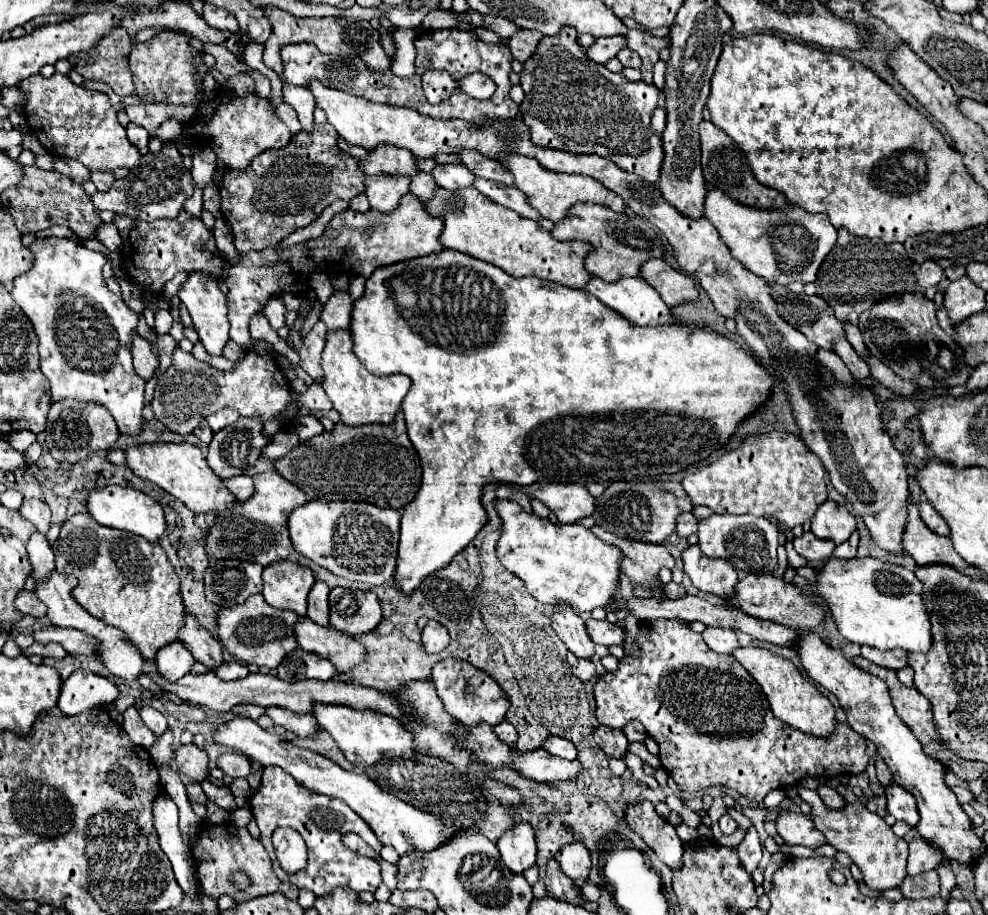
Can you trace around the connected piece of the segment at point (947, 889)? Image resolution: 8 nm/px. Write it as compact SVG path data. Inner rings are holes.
M940 865L938 869L938 875L940 875L940 897L942 899L950 899L950 893L952 893L952 887L956 887L956 879L954 879L954 873L950 869L950 865Z

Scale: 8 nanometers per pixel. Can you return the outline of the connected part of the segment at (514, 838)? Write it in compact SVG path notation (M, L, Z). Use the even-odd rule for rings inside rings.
M514 815L512 829L504 831L496 841L502 861L512 873L524 873L536 863L536 841L534 829L520 815Z

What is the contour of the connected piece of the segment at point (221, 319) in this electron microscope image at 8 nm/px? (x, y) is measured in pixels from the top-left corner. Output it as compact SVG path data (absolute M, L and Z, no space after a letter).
M194 271L194 273L190 273L188 281L182 285L178 297L186 305L186 309L190 311L194 329L196 329L204 349L210 355L222 355L222 349L230 341L230 335L228 335L230 323L228 323L228 303L226 303L226 297L222 295L222 291L218 287L218 279L212 279L212 275L208 275L208 273Z

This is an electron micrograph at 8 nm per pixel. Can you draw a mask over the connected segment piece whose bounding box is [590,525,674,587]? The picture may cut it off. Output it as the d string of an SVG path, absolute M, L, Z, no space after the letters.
M594 525L590 529L594 535L598 535L602 541L618 547L622 551L620 559L620 571L628 575L628 579L634 585L644 585L650 587L658 579L658 569L660 567L674 567L674 557L664 545L654 545L654 543L640 543L640 541L630 541L630 539L620 539L602 527Z

